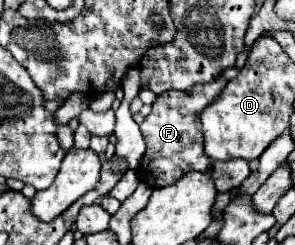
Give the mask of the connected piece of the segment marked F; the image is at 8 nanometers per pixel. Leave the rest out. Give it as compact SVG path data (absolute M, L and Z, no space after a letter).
M217 78L217 82L207 82L205 86L195 86L193 90L169 90L161 96L157 96L157 102L153 104L151 114L143 120L141 132L147 142L147 152L141 158L139 164L139 180L145 182L151 188L171 186L175 184L183 174L187 172L205 172L213 178L217 192L229 192L241 186L241 182L251 174L249 164L245 160L233 160L233 162L215 162L211 160L203 150L203 132L199 114L205 106L217 100L227 80Z

